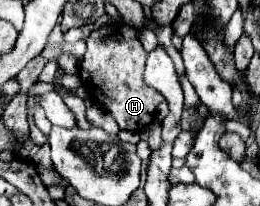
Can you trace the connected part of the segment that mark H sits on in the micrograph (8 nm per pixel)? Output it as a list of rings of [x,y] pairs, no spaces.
[[[127,24],[121,26],[105,26],[95,30],[87,38],[87,50],[83,60],[79,62],[79,76],[89,92],[91,100],[99,104],[99,108],[107,110],[119,124],[121,130],[141,132],[155,120],[155,108],[163,102],[163,94],[143,82],[147,52],[139,42],[139,30]]]

